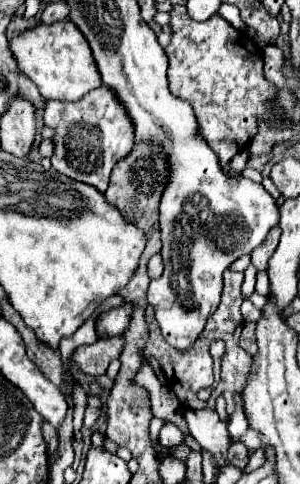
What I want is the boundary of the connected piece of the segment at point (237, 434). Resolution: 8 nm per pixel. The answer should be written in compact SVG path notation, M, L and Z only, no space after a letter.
M235 396L236 410L235 414L229 418L229 434L231 434L231 440L237 442L247 430L249 430L249 424L247 424L247 418L243 414L243 404L239 396Z

